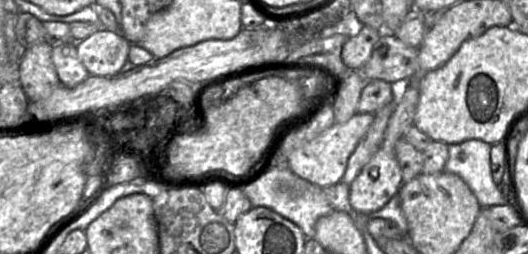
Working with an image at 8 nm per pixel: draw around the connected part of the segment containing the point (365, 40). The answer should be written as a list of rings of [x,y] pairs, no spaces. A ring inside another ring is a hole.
[[[360,26],[356,32],[348,36],[342,47],[343,63],[350,70],[360,70],[369,60],[382,32],[369,26]]]

